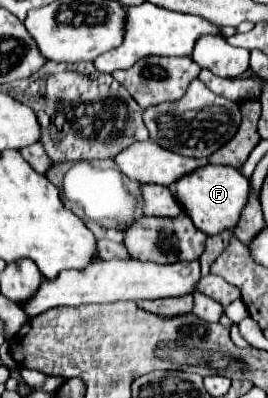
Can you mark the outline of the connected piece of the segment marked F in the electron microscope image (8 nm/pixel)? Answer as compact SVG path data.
M205 164L177 178L175 184L169 186L169 190L173 192L181 208L191 216L195 226L211 236L223 230L231 230L237 224L239 212L247 204L249 180L237 168L225 166L225 164Z

